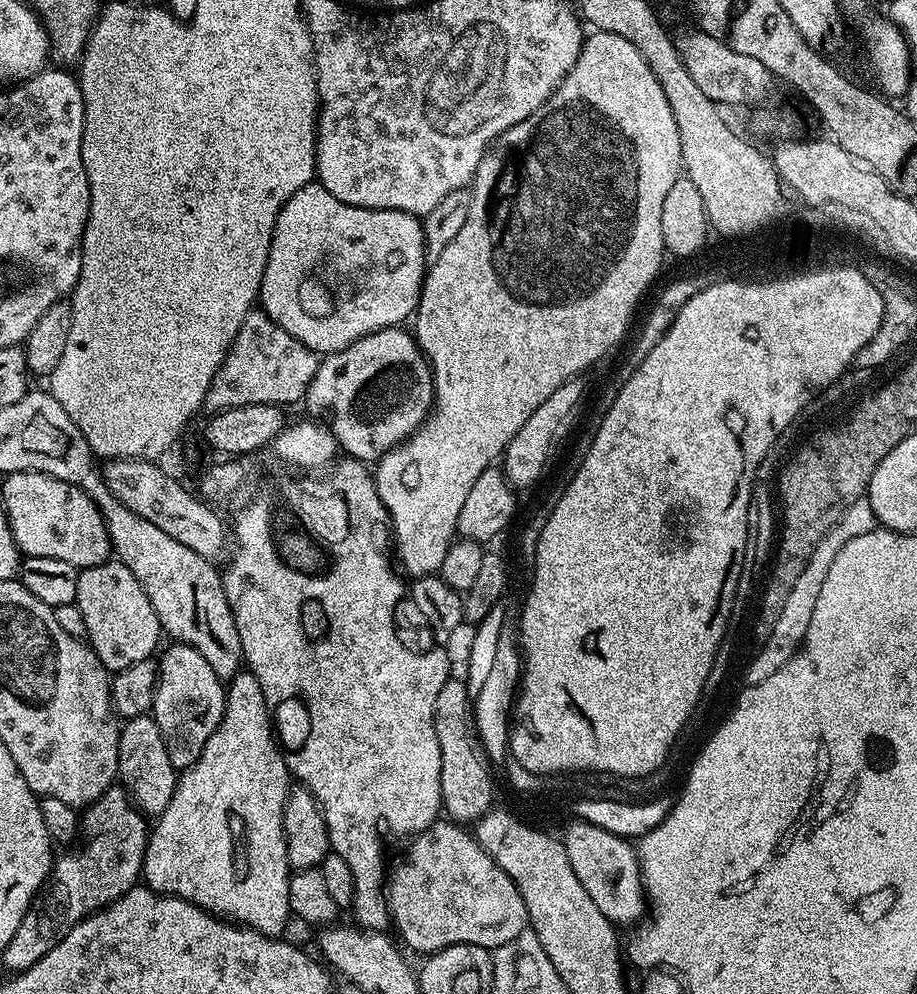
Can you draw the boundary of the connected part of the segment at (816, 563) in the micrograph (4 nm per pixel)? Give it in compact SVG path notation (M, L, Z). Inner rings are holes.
M868 499L854 502L854 506L847 514L842 514L842 518L838 518L838 522L826 534L826 538L822 538L822 542L818 542L818 546L814 549L814 554L810 554L810 562L806 562L806 570L802 570L802 574L798 574L798 578L794 584L802 586L802 596L796 596L796 588L792 588L792 600L788 600L788 608L784 608L784 615L780 616L780 624L776 624L776 632L772 632L772 640L766 638L767 645L762 649L762 655L766 660L770 660L770 668L774 666L774 670L782 670L782 666L786 666L788 660L780 660L780 656L791 658L796 655L796 651L800 649L800 645L804 642L804 635L810 626L810 617L814 614L814 602L818 602L818 593L822 591L822 582L826 578L826 573L830 571L830 566L834 562L838 550L842 550L842 546L846 546L846 542L850 542L850 538L858 538L858 534L870 534L870 530L874 530L878 526L878 521L874 510Z

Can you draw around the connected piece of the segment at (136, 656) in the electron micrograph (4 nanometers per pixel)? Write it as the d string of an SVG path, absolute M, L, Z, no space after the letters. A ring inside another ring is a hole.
M105 562L85 568L78 578L78 594L76 606L81 611L85 622L85 637L90 647L98 654L98 658L108 669L109 673L115 674L126 670L126 666L134 666L134 662L153 659L157 651L156 643L162 637L162 629L158 622L158 614L154 614L154 606L150 598L146 598L146 590L138 586L138 578L126 570L126 566L119 562Z

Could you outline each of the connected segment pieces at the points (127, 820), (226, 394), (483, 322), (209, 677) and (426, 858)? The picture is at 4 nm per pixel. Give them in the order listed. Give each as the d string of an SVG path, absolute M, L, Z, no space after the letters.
M123 787L106 789L94 803L83 809L80 852L68 850L65 856L55 857L44 887L36 893L14 938L10 938L2 950L9 973L19 974L34 966L34 962L47 954L53 944L62 939L77 922L137 887L144 870L144 851L148 845L149 831L149 821Z
M253 310L242 322L234 342L224 359L224 365L214 374L214 382L210 382L210 390L204 399L204 408L209 413L223 412L225 408L237 408L248 404L279 404L289 406L305 399L310 382L316 376L317 353L308 349L298 338L286 334L282 326L274 323L262 310Z
M599 30L593 31L585 39L582 50L578 54L578 62L574 62L574 66L570 66L570 74L566 74L566 78L556 87L554 94L550 94L547 102L538 110L534 110L534 114L530 114L530 118L510 126L510 130L506 130L502 135L497 136L492 141L488 151L484 153L482 162L478 162L476 178L470 185L472 194L470 214L467 216L462 230L458 230L457 236L454 237L454 242L450 242L450 246L446 246L446 250L442 250L442 254L437 260L431 261L427 265L424 273L424 284L420 287L420 301L416 304L414 313L414 321L416 320L416 328L414 327L416 343L420 345L420 349L428 357L429 366L432 367L432 390L434 393L432 411L428 413L424 423L417 428L412 436L402 441L397 448L389 450L385 456L381 456L374 464L374 479L376 489L378 490L378 498L382 498L382 506L386 506L388 511L390 536L394 541L394 556L398 564L398 559L400 559L401 565L399 564L399 567L405 573L408 571L409 577L431 576L439 573L442 562L454 542L454 537L457 535L456 523L458 522L458 514L462 510L462 505L466 503L466 494L470 494L470 486L474 486L474 482L478 482L482 470L493 467L503 457L510 438L514 438L514 434L518 434L518 430L522 430L522 425L526 423L526 418L530 418L530 414L534 414L534 410L538 410L538 406L542 406L542 402L546 402L546 398L550 398L550 394L554 394L554 390L558 390L558 386L562 386L567 380L577 379L581 375L579 372L584 372L591 364L598 363L627 334L628 323L631 322L632 315L635 314L636 307L639 306L640 299L644 296L644 291L655 282L656 275L659 274L660 267L664 264L666 249L664 239L662 238L662 206L666 203L666 193L669 192L670 186L674 186L674 182L681 179L683 162L682 142L678 138L678 122L674 122L674 110L670 110L670 102L666 102L666 94L662 94L662 86L658 82L658 78L654 78L646 58L642 58L639 50L630 42L626 42L626 38L622 38L618 34L610 34L609 32Z
M175 642L169 645L158 656L158 683L150 715L158 722L158 730L162 730L170 762L177 770L183 770L198 762L206 742L210 742L210 734L222 722L226 688L198 650Z
M456 822L444 823L434 823L425 832L411 837L409 844L412 845L401 854L400 861L393 868L391 865L386 880L391 923L394 928L396 924L399 939L405 945L408 943L414 951L423 954L440 952L448 944L477 944L495 950L526 928L528 915L522 894L518 894L515 882L492 861L490 854L482 850L471 831Z

